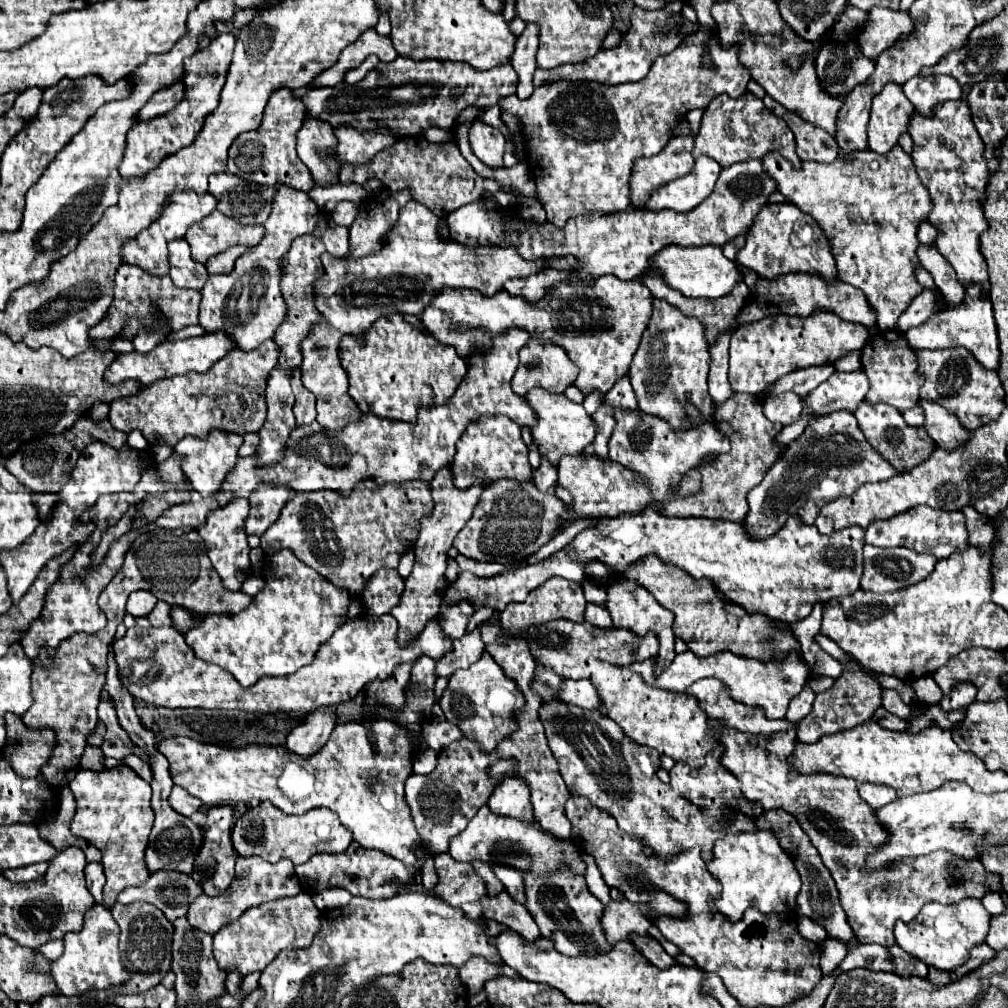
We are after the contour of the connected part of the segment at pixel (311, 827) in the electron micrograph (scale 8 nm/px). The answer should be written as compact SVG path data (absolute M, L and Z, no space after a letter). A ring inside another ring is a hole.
M260 806L258 810L250 810L246 816L242 816L232 830L232 846L240 856L262 856L268 862L288 858L294 864L304 864L318 852L344 852L350 842L350 830L342 826L338 816L328 808L314 808L302 816L288 816L276 806L274 812ZM252 816L258 816L258 824L250 822Z

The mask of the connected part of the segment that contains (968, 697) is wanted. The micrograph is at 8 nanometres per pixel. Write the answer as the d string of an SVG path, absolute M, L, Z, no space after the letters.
M962 682L962 684L956 684L956 686L952 688L952 692L940 700L940 706L942 706L944 710L968 708L968 706L970 706L970 704L976 700L976 698L974 698L974 694L976 694L974 686L966 684L966 682Z

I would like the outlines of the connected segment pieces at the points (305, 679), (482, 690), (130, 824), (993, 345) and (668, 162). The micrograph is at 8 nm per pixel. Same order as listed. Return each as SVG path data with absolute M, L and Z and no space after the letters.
M382 614L382 616L358 616L358 618L350 618L346 620L346 626L342 626L342 630L336 630L332 634L332 638L328 642L324 642L318 648L318 654L314 656L314 662L308 666L302 666L300 670L296 670L294 674L286 674L286 676L274 676L274 682L270 682L270 676L262 676L254 686L240 686L238 680L228 672L222 670L220 666L214 666L210 662L202 662L200 658L194 656L194 652L190 650L190 646L186 646L184 636L178 630L172 628L130 628L126 632L124 638L116 640L112 644L114 648L114 658L116 658L116 666L118 666L118 676L120 682L124 684L124 688L136 698L142 700L146 704L154 704L154 706L164 706L164 708L222 708L222 710L244 710L244 712L312 712L316 708L322 706L332 706L332 704L340 704L340 702L348 702L352 700L360 690L364 690L366 684L370 684L372 680L386 680L394 666L402 664L402 662L412 662L422 654L428 654L434 660L440 660L446 652L450 652L450 642L438 622L430 622L430 626L426 626L426 630L418 636L418 642L406 650L400 650L394 634L398 632L398 624L394 622L392 614Z
M484 652L478 662L474 662L466 670L456 670L450 676L450 682L440 698L440 708L448 722L454 722L456 726L462 726L466 738L474 738L482 750L490 752L506 734L516 730L512 714L514 710L522 708L522 694L514 686L510 678L504 676L502 668L494 662L494 658Z
M116 766L102 772L82 768L70 782L70 788L78 804L70 830L74 836L90 842L102 852L106 874L104 906L110 908L124 888L142 886L150 876L144 862L144 850L148 846L148 834L154 822L150 808L150 784L128 766Z
M966 284L964 298L958 306L950 306L946 310L940 310L930 320L926 320L920 326L914 326L904 332L904 338L914 350L936 350L936 348L954 348L964 346L968 348L982 366L988 370L998 370L998 358L1000 358L1000 346L998 346L998 334L996 334L996 320L992 312L990 298L984 296L982 284Z
M678 134L666 144L666 148L660 154L652 158L640 158L640 162L634 164L630 176L632 208L644 210L646 198L652 190L662 186L664 182L672 182L676 178L686 176L694 168L692 148L694 136Z

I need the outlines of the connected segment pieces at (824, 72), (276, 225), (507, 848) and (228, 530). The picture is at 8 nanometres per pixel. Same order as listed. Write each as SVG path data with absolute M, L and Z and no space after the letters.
M846 6L846 10L842 12L840 20L834 24L832 28L832 38L836 42L824 46L816 58L816 74L818 74L818 80L820 80L820 86L822 90L826 90L830 96L846 96L850 90L854 90L854 86L862 84L868 80L868 76L874 72L874 62L870 58L864 58L858 50L858 44L856 44L856 34L858 34L858 28L862 26L862 22L866 20L866 12L858 10L858 8L852 8L852 6Z
M280 186L270 218L264 228L266 234L262 242L252 248L252 252L238 258L236 268L224 276L210 276L202 288L200 302L200 326L208 332L224 332L236 342L240 350L256 350L264 340L272 338L278 322L286 316L286 302L278 290L278 258L286 254L296 236L310 234L322 218L320 208L308 198L306 192L294 190L290 186Z
M482 806L478 814L470 820L466 830L458 834L458 838L450 840L450 854L458 862L472 862L482 860L490 866L508 866L520 872L530 872L532 876L548 876L556 874L560 870L566 870L570 874L584 876L586 864L578 852L578 848L568 840L556 840L554 836L548 836L540 832L538 828L530 828L522 820L514 818L502 818L490 812L488 806Z
M234 498L228 506L210 514L206 524L198 528L198 534L206 542L206 550L208 550L208 556L212 560L214 568L218 570L224 586L232 592L240 590L242 582L250 576L250 558L248 558L250 548L248 548L246 534L244 534L244 518L246 516L248 516L248 500L246 498Z

